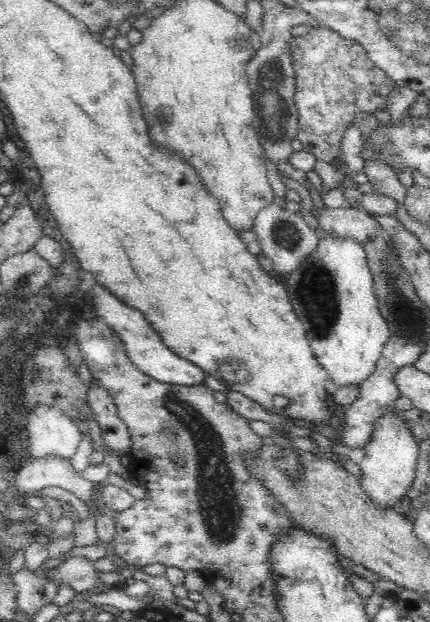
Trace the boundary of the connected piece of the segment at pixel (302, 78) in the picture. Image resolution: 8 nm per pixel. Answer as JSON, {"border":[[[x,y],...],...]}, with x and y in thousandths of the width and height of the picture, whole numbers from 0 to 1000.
{"border":[[[749,40],[747,45],[721,45],[712,56],[684,58],[670,69],[679,111],[686,124],[684,166],[693,182],[695,211],[691,222],[702,228],[705,243],[719,244],[733,256],[749,256],[777,268],[793,267],[791,223],[805,211],[805,198],[823,198],[828,185],[840,180],[865,182],[874,175],[900,175],[902,150],[919,135],[905,122],[856,95],[849,77],[833,68],[793,61],[781,51]]]}

